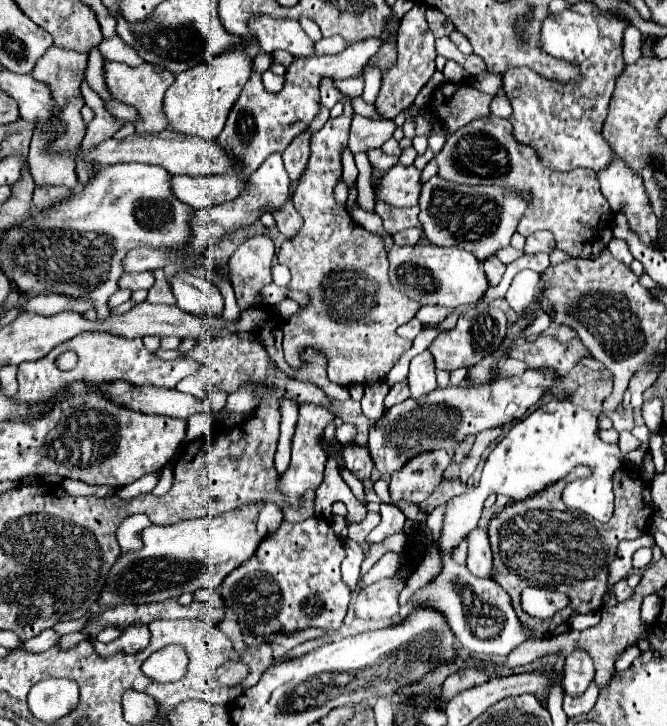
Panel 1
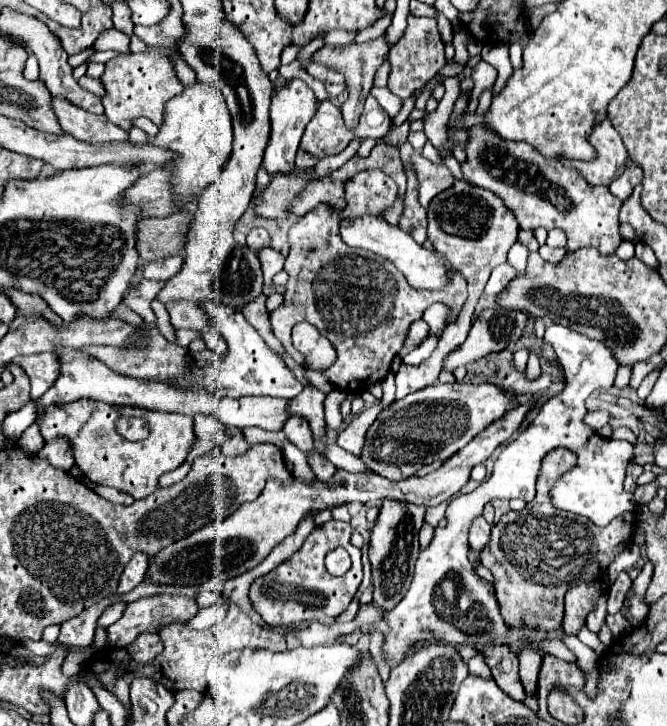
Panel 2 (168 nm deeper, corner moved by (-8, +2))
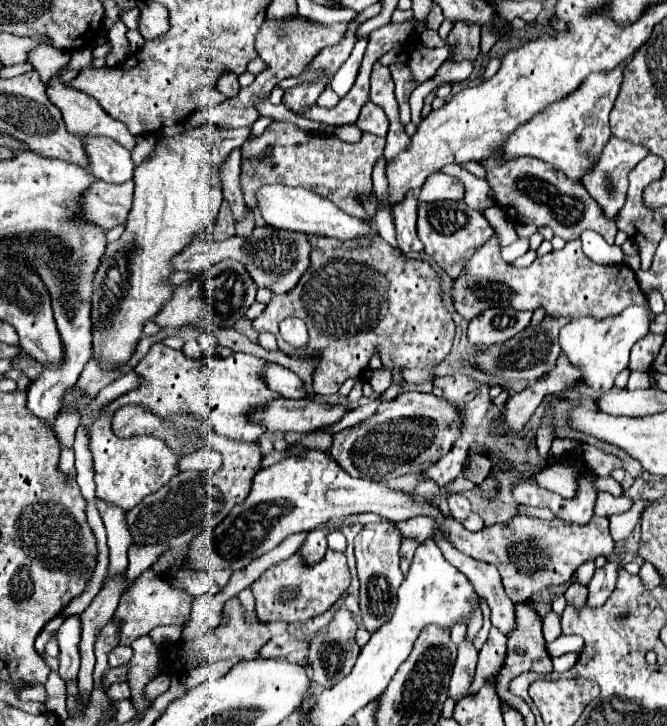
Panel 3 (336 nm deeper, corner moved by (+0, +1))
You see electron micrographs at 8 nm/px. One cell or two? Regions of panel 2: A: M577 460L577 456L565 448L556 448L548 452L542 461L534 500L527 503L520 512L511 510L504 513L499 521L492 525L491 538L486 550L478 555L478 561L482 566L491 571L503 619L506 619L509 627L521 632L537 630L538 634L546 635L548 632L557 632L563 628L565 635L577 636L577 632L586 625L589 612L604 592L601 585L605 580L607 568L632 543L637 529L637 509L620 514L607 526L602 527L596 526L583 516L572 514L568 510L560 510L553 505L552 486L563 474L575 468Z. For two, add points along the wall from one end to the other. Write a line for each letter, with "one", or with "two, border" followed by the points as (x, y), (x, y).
A: two, border (601, 582), (598, 580), (589, 584), (578, 583), (564, 595), (562, 627)

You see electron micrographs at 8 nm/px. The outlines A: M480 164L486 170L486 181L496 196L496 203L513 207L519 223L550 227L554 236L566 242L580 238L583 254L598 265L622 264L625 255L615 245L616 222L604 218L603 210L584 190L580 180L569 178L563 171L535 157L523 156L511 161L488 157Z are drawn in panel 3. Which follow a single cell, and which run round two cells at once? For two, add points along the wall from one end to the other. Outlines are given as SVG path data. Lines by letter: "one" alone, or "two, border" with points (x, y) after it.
A: two, border (580, 237), (586, 229), (591, 229), (596, 231), (609, 244), (614, 244)

